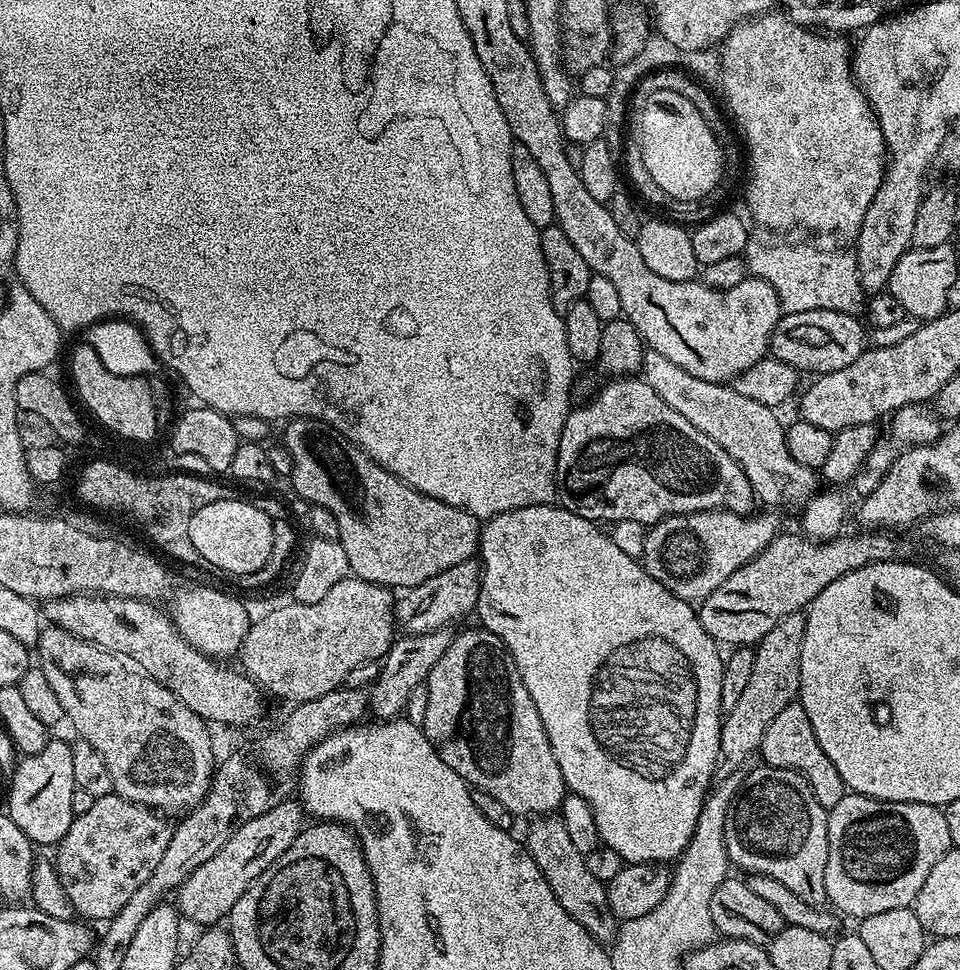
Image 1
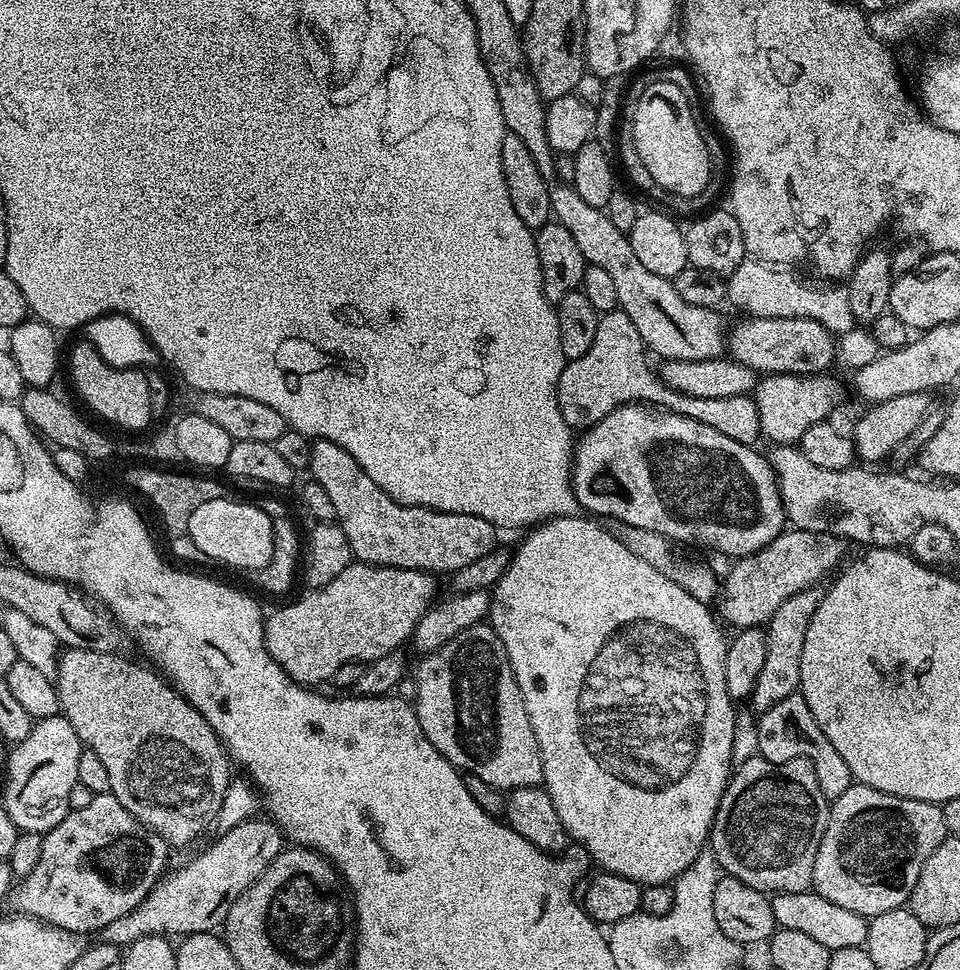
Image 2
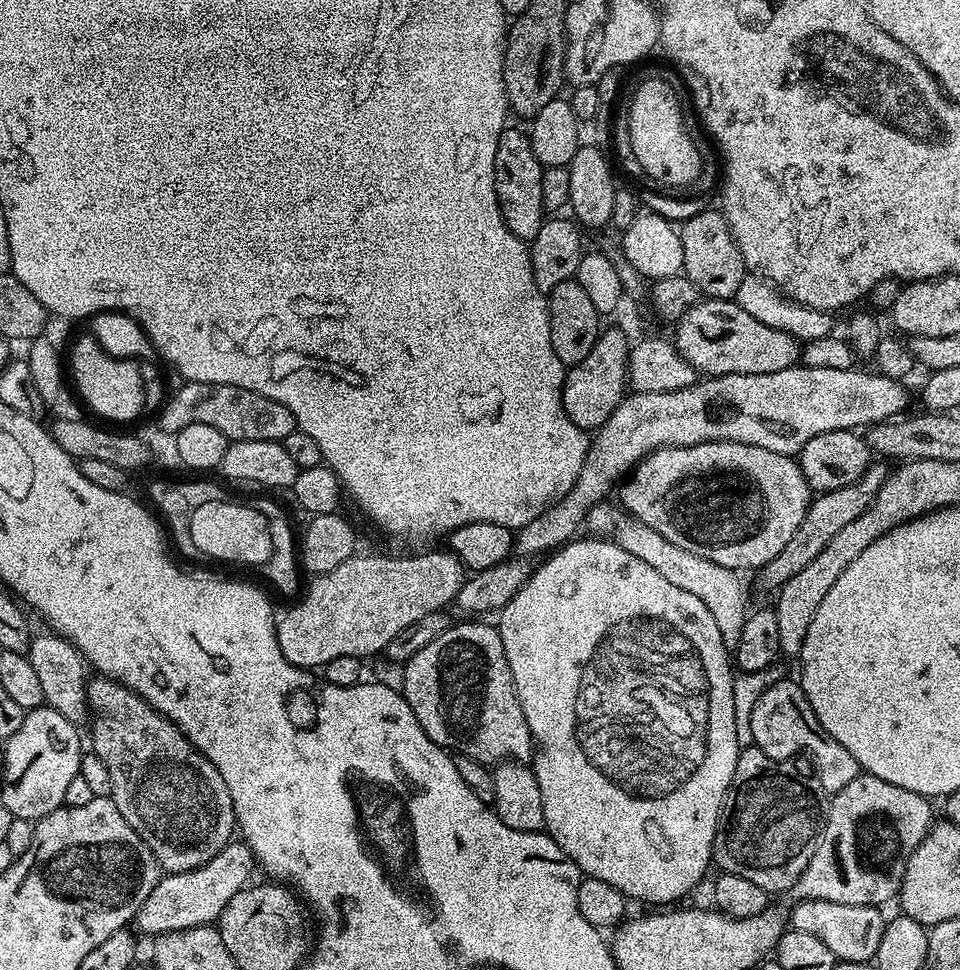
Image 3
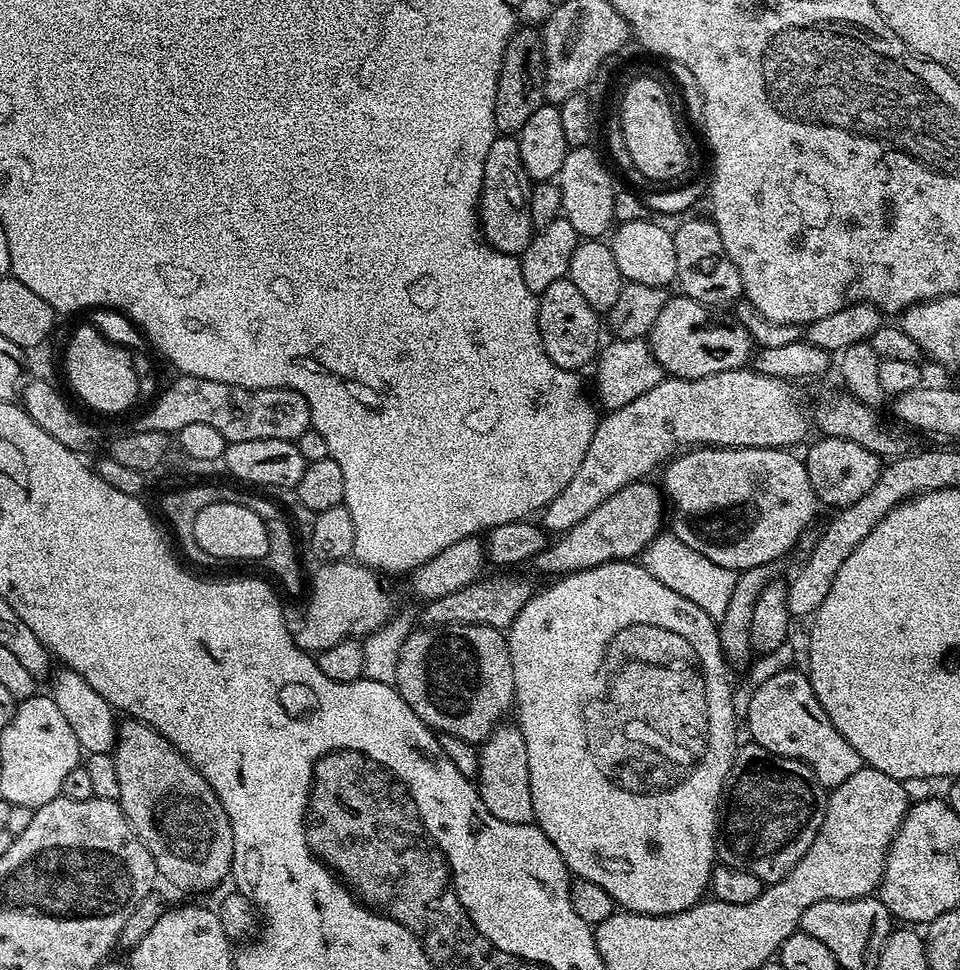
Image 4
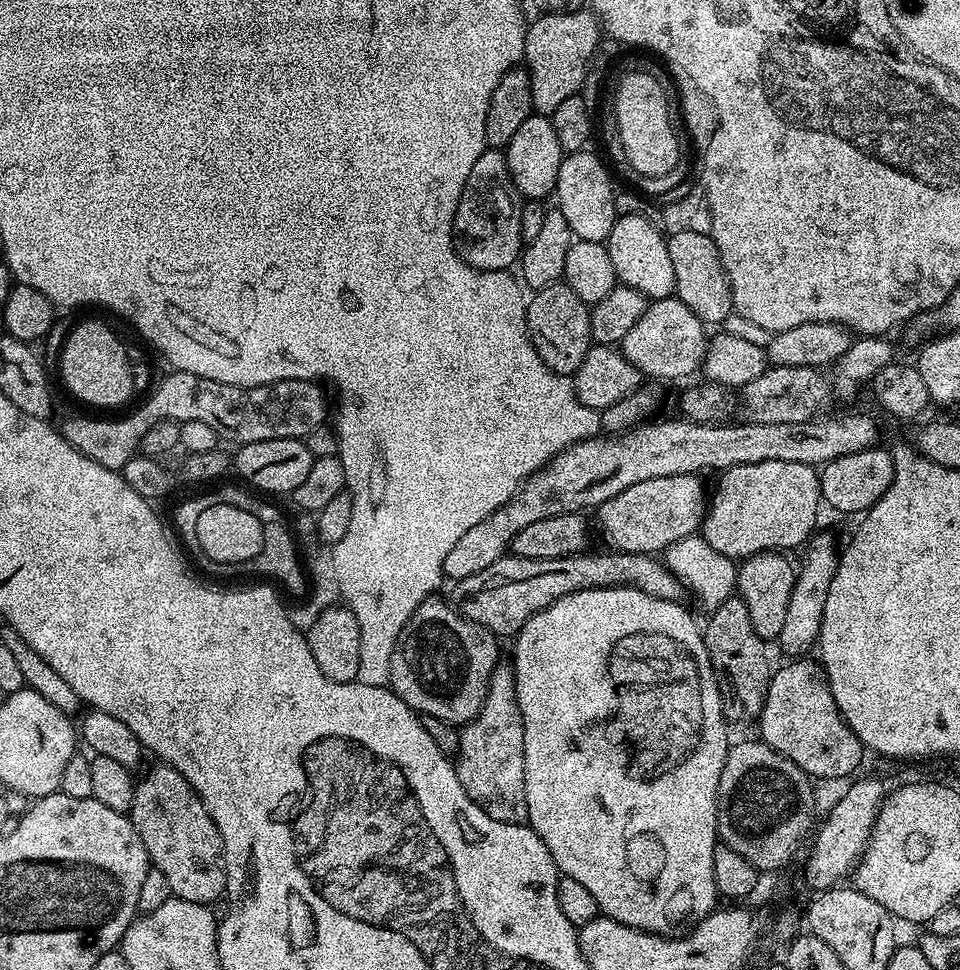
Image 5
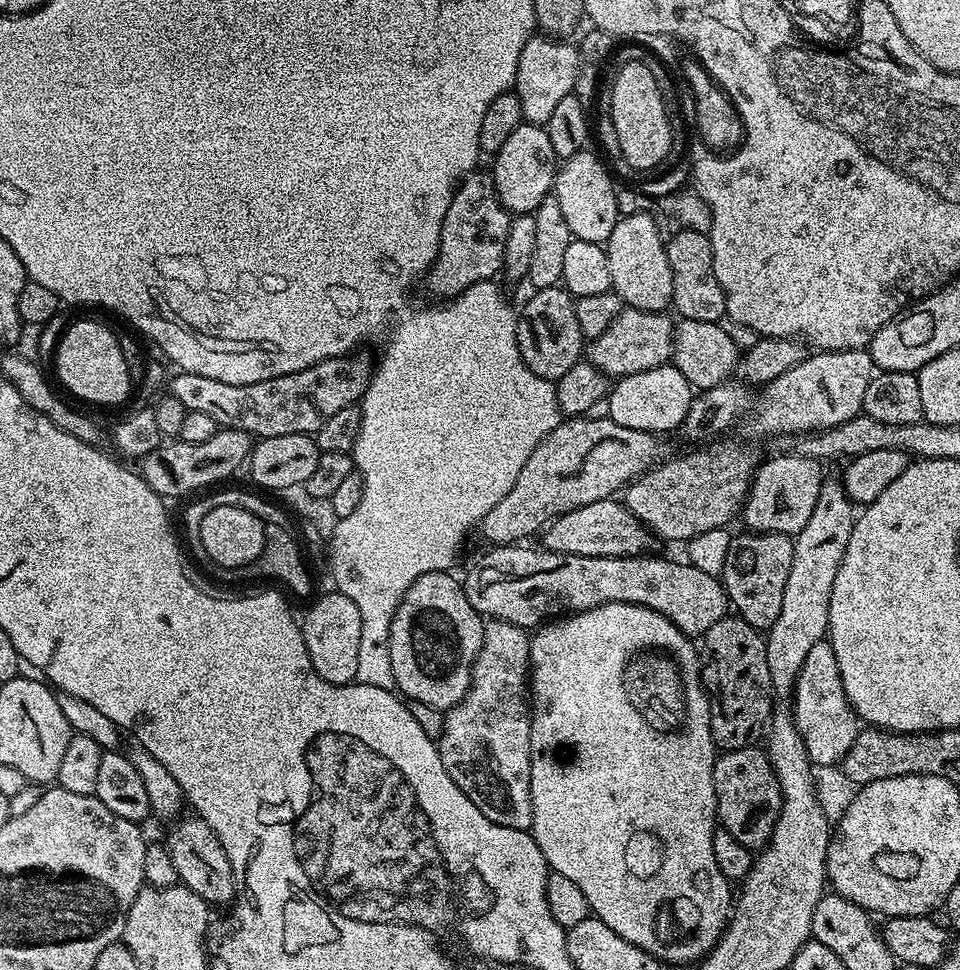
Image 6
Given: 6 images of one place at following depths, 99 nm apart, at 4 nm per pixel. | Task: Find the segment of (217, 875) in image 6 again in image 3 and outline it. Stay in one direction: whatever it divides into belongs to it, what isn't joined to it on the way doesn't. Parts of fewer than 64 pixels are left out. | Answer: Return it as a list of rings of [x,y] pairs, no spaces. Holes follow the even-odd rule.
[[[97,675],[87,681],[87,711],[92,722],[91,751],[110,770],[110,799],[114,806],[130,822],[130,826],[146,842],[165,873],[195,871],[198,866],[210,862],[224,849],[233,843],[237,831],[236,815],[222,782],[222,774],[198,751],[186,738],[180,727],[167,720],[158,710],[154,710],[134,690],[130,690],[117,680]]]

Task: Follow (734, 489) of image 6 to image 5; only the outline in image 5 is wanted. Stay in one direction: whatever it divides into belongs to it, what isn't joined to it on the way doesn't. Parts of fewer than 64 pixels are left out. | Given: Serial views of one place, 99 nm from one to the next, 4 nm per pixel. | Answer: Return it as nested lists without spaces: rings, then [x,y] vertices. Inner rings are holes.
[[[678,474],[670,478],[646,478],[646,482],[637,482],[622,494],[614,494],[606,502],[602,502],[595,509],[596,524],[600,527],[600,536],[605,540],[609,549],[618,552],[646,552],[649,554],[663,553],[674,542],[687,536],[697,535],[698,529],[704,522],[704,509],[706,507],[706,488],[699,475]]]

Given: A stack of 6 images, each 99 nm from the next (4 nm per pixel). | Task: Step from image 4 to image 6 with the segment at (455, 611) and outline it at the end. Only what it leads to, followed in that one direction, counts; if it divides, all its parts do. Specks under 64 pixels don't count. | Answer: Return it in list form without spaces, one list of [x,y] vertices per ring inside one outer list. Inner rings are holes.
[[[496,546],[481,558],[480,564],[476,564],[468,572],[468,577],[463,577],[462,583],[464,593],[470,602],[470,606],[474,606],[474,610],[479,612],[485,618],[493,620],[505,620],[511,624],[517,624],[519,628],[525,630],[535,629],[537,626],[543,625],[549,618],[560,618],[565,614],[575,614],[577,612],[585,612],[586,610],[594,610],[603,604],[613,604],[614,602],[622,602],[623,604],[641,604],[650,610],[654,610],[658,614],[662,614],[674,622],[674,626],[678,626],[678,630],[682,630],[682,634],[686,634],[690,638],[702,638],[706,634],[706,630],[710,630],[710,626],[714,626],[714,622],[718,622],[724,616],[729,615],[730,605],[728,596],[724,593],[723,583],[717,577],[706,574],[702,570],[695,568],[693,564],[676,560],[663,560],[660,556],[652,556],[653,554],[641,554],[639,556],[623,556],[622,558],[614,558],[613,556],[599,556],[598,558],[590,558],[582,554],[562,554],[561,552],[545,552],[539,547],[524,548],[528,546]]]

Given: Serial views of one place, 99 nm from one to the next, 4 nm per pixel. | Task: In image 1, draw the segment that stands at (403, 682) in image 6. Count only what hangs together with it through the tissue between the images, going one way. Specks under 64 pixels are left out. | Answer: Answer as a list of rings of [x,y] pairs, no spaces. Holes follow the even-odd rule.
[[[482,626],[475,627],[461,636],[459,633],[446,654],[438,658],[438,666],[430,670],[426,681],[429,698],[422,725],[424,733],[442,762],[446,762],[454,774],[462,777],[465,784],[486,790],[486,794],[498,798],[498,802],[502,802],[513,817],[543,818],[555,813],[566,795],[562,770],[558,770],[558,758],[554,758],[538,706],[534,706],[507,646]]]

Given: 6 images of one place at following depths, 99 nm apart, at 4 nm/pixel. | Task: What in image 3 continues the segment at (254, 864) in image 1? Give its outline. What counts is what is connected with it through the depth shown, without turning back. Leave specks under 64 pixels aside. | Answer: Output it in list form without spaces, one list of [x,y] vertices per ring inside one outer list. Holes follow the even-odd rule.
[[[233,842],[195,871],[163,875],[138,910],[135,919],[137,929],[141,933],[144,931],[154,934],[153,936],[161,936],[179,929],[205,927],[215,923],[230,898],[249,883],[252,868],[254,869],[254,857],[247,844]]]

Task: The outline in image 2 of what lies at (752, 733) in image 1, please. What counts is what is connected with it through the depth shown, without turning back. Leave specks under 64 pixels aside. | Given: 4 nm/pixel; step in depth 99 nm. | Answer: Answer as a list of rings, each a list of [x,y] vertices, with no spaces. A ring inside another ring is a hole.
[[[813,586],[798,594],[790,594],[778,610],[768,619],[766,625],[766,658],[762,661],[762,670],[758,673],[758,682],[754,682],[754,690],[750,697],[753,713],[759,714],[770,710],[782,698],[793,695],[799,689],[802,674],[802,646],[806,643],[806,630],[810,630],[810,618],[814,618],[814,610],[818,610],[818,602],[822,602],[825,589]]]

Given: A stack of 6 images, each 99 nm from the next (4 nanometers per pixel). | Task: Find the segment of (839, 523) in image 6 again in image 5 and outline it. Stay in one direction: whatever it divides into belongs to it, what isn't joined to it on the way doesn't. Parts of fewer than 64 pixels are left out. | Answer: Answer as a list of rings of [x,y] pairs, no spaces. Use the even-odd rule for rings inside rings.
[[[817,531],[809,539],[804,552],[804,565],[799,565],[794,582],[794,590],[790,594],[790,606],[786,606],[786,623],[782,626],[782,634],[778,638],[788,654],[804,654],[808,647],[815,645],[820,639],[822,614],[826,610],[826,594],[830,594],[830,582],[834,578],[834,570],[838,559],[838,544],[828,532]]]

